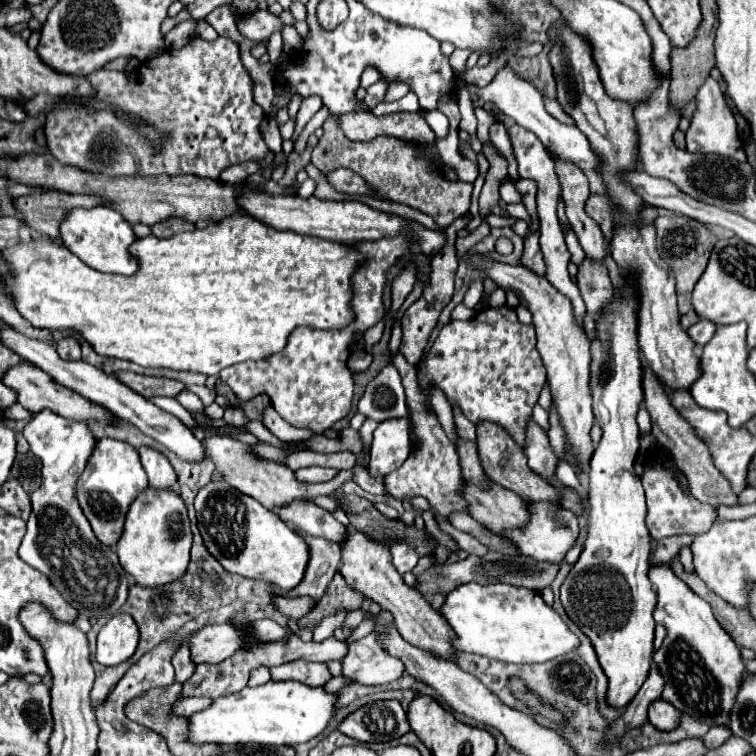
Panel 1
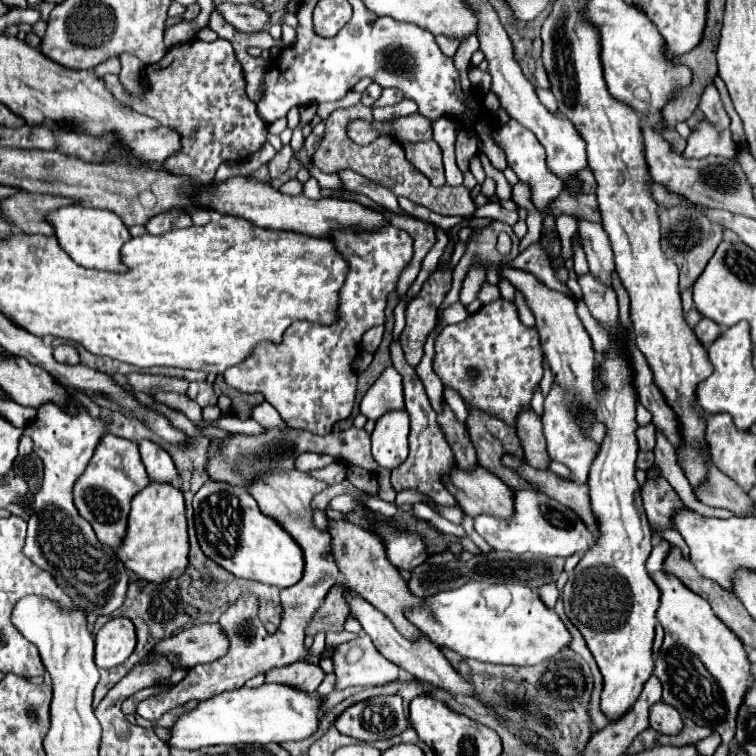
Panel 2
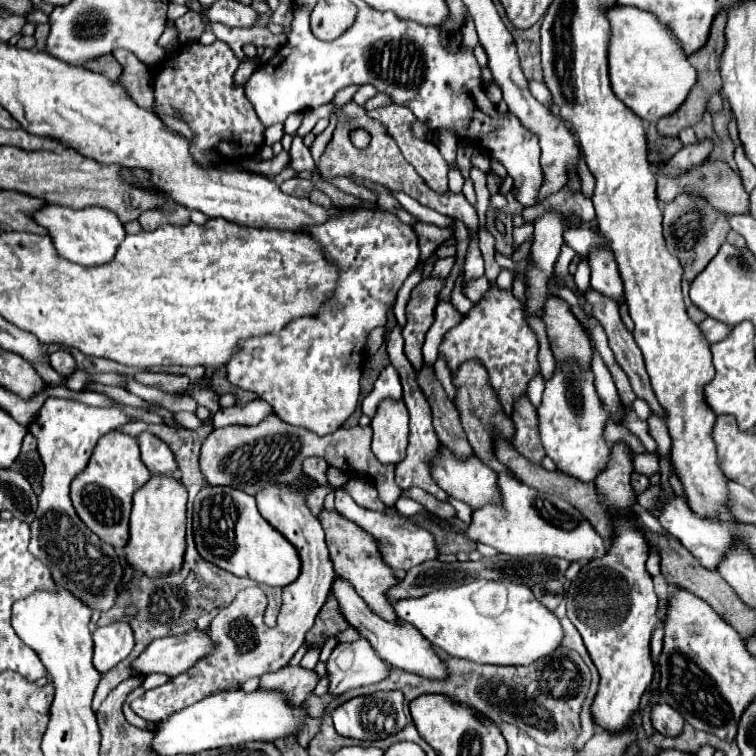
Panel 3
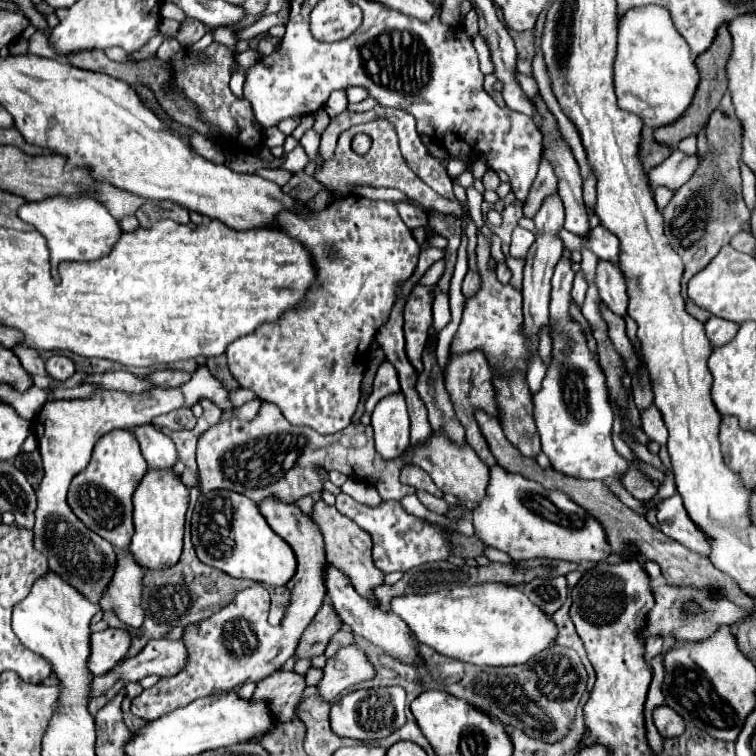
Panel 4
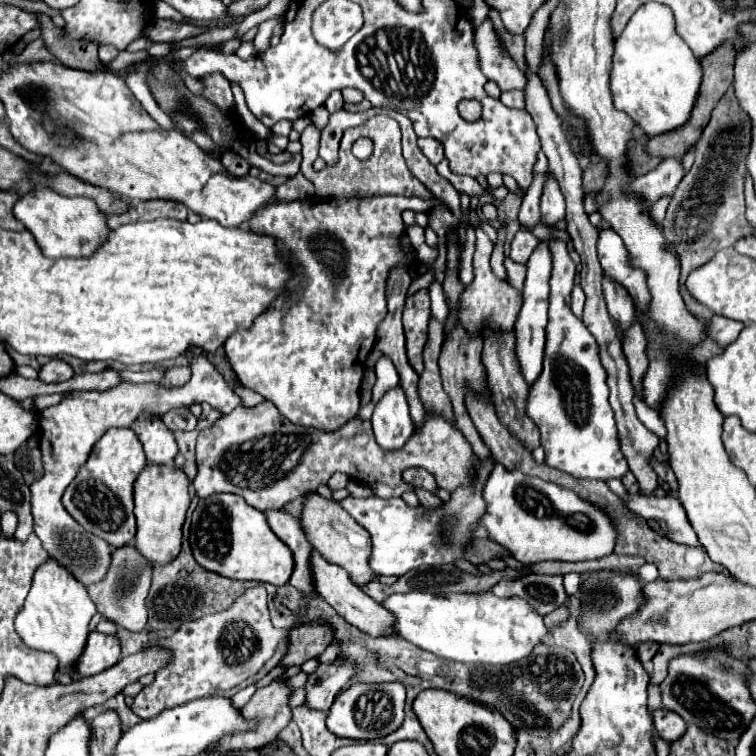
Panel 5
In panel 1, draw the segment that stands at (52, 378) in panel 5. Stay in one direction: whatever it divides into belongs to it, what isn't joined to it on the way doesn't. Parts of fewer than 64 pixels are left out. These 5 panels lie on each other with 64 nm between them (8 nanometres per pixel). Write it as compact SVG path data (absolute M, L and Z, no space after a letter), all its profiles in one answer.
M64 338L56 344L56 352L62 360L80 360L80 344L74 338Z

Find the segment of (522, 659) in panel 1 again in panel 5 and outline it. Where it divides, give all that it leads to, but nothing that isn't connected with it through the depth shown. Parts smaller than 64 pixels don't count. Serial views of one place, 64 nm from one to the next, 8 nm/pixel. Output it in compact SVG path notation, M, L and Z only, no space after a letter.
M408 592L392 594L380 602L394 614L394 632L440 658L474 664L512 664L532 652L548 634L544 618L536 614L522 598L498 598L492 592L484 594L430 594Z

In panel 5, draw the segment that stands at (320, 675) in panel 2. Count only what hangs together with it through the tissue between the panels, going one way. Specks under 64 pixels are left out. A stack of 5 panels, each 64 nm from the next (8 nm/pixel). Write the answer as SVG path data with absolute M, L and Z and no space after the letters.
M274 680L270 686L256 690L252 700L242 708L244 718L256 718L256 730L248 730L248 734L228 734L228 738L220 738L220 742L216 742L216 746L208 746L206 752L220 750L222 754L226 754L232 750L258 750L258 748L274 742L276 736L280 734L280 730L286 728L288 722L292 720L292 710L288 708L288 696L290 696L290 690L286 688L286 680L280 680L280 682Z

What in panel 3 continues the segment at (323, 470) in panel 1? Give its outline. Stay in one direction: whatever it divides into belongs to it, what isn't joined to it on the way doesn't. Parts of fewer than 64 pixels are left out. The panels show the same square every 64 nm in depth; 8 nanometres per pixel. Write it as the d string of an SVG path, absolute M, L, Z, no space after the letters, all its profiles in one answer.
M328 468L326 476L328 476L330 486L334 486L334 488L340 488L340 486L342 486L342 484L346 484L346 480L348 480L348 474L344 474L342 470L338 470L336 468Z

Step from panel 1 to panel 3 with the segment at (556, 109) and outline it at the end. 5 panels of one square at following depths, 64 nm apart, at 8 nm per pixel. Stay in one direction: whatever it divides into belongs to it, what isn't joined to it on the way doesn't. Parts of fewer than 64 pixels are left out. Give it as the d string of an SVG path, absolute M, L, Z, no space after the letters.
M530 80L528 86L530 86L532 96L534 96L538 102L542 102L544 106L550 106L550 92L548 92L548 88L546 88L542 82L534 82L534 80Z

